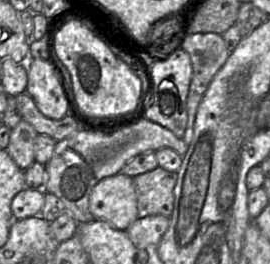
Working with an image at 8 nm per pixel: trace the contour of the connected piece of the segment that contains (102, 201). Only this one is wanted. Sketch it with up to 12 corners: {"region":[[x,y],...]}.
{"region":[[118,173],[90,194],[94,219],[126,230],[138,219],[133,178]]}

